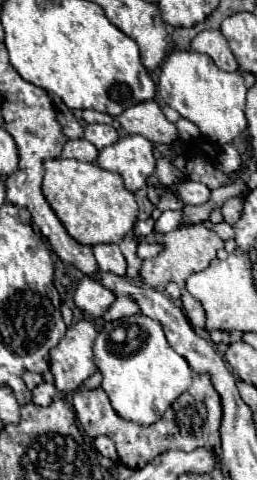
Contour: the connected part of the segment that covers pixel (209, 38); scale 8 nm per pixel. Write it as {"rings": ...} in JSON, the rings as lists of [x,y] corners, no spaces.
{"rings":[[[203,31],[193,41],[189,51],[209,55],[221,71],[237,71],[237,61],[221,31]]]}

